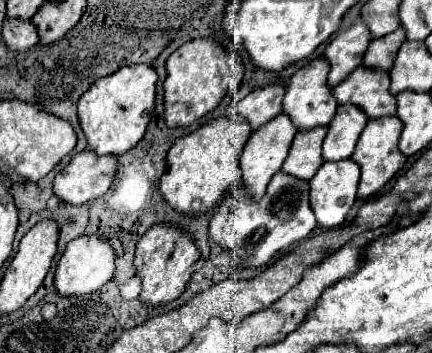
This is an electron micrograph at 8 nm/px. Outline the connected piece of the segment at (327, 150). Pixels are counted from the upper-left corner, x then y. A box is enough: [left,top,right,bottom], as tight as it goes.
[323,105,367,161]

